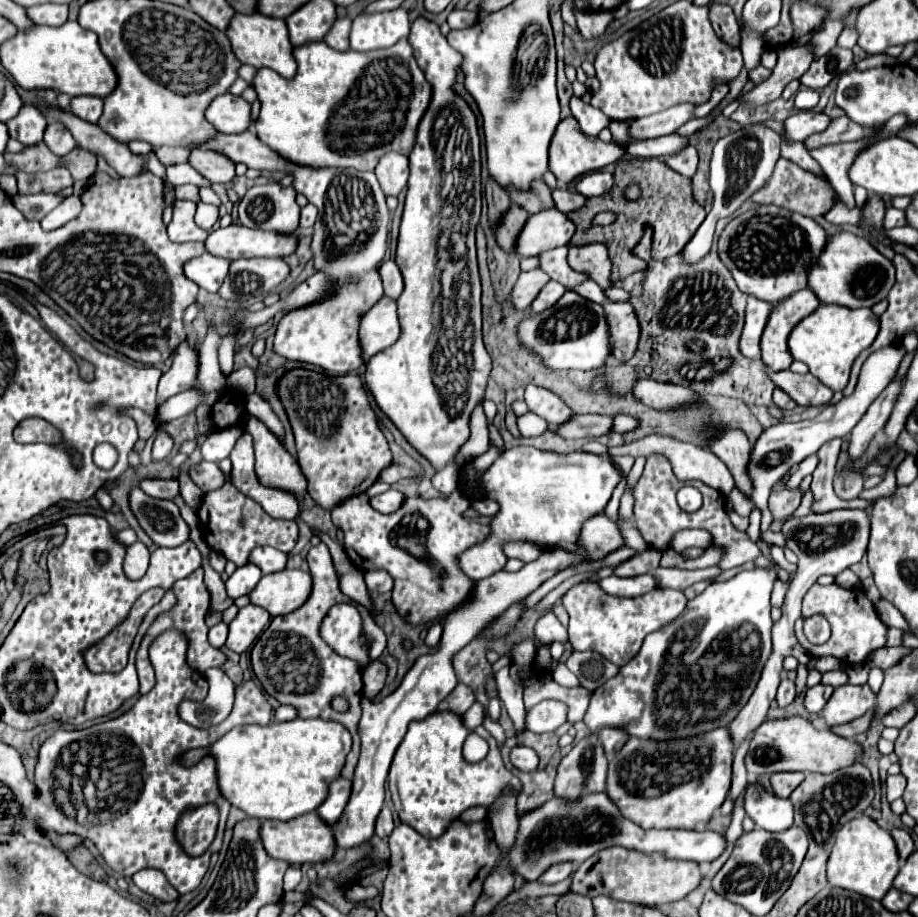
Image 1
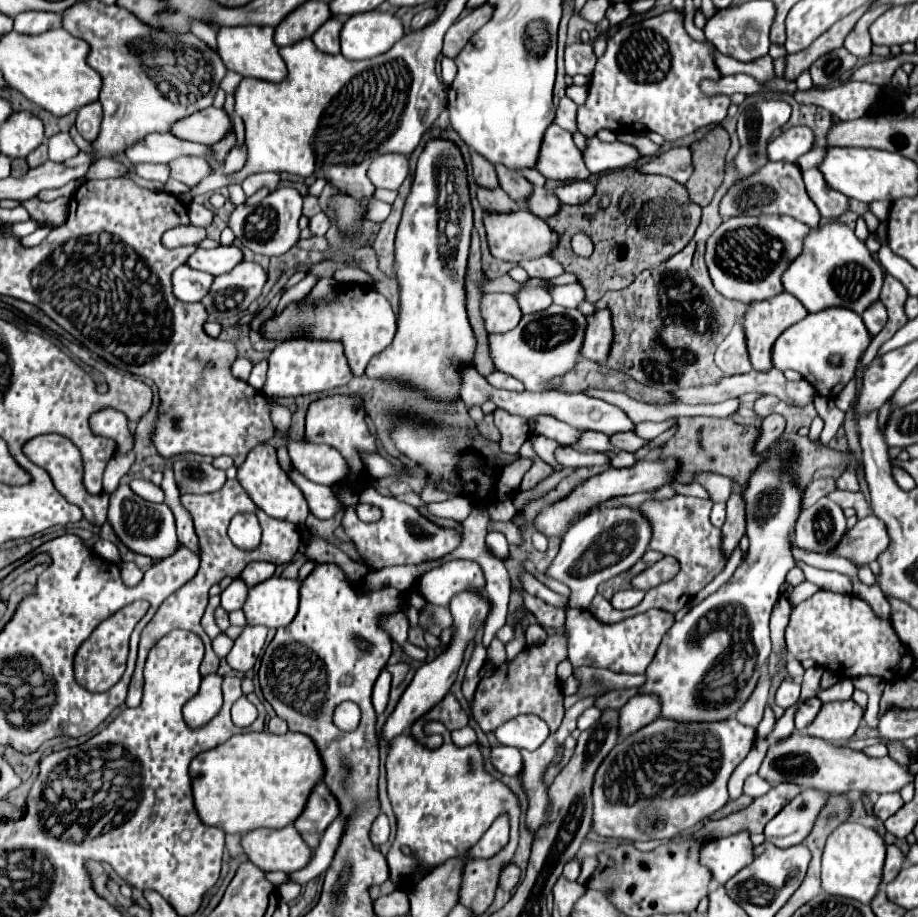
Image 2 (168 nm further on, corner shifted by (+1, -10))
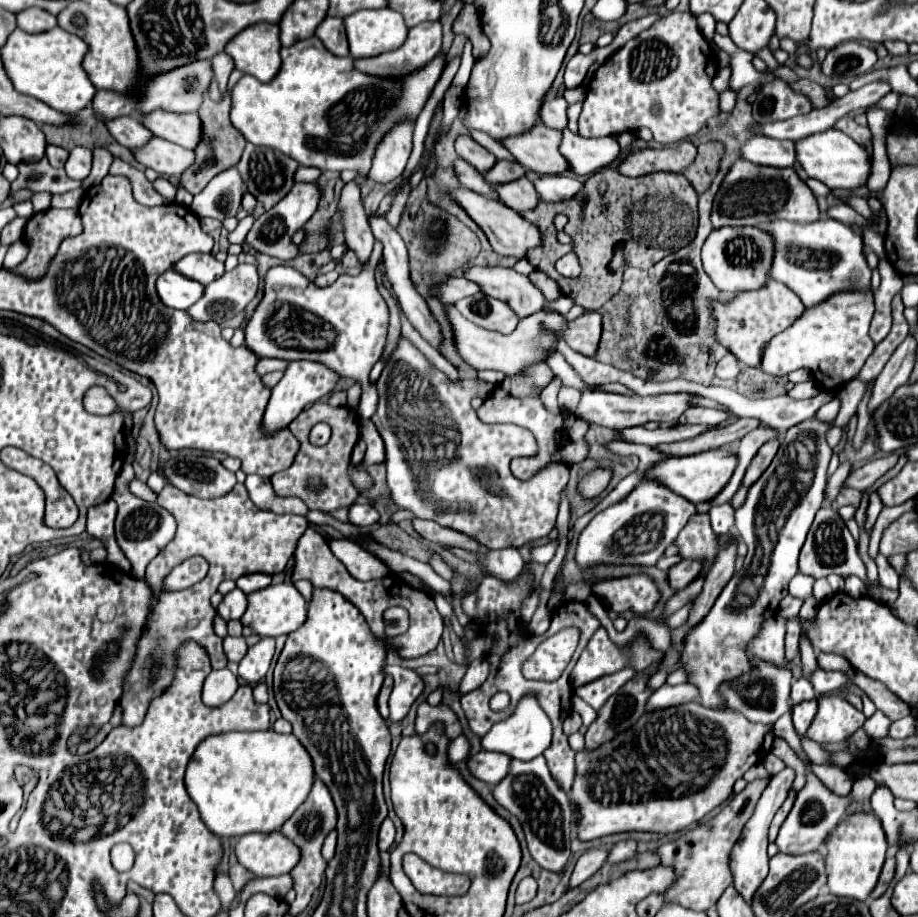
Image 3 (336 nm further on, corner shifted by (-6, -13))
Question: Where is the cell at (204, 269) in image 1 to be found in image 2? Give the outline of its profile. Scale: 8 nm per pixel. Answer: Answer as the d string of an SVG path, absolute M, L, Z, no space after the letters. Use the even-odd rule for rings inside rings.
M182 265L172 275L174 295L180 301L202 301L214 283L214 275Z

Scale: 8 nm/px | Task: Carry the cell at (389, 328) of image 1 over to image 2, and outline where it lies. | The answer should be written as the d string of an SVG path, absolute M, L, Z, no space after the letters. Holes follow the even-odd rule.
M342 283L340 295L332 303L290 303L284 313L264 323L264 337L288 339L294 335L310 335L314 339L338 339L344 343L344 351L354 375L362 375L370 359L382 353L396 335L396 315L392 305L374 287L356 283Z

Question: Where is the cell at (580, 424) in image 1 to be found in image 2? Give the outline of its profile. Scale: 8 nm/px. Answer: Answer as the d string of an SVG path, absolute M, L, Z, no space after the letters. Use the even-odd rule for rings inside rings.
M614 433L614 435L610 435L610 443L614 447L618 447L622 451L630 451L630 453L636 453L638 449L642 449L642 447L648 445L636 433Z

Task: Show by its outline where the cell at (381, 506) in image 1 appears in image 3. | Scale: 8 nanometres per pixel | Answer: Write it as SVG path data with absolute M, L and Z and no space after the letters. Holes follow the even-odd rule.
M355 504L349 508L349 522L359 528L367 528L379 522L379 514L371 504Z

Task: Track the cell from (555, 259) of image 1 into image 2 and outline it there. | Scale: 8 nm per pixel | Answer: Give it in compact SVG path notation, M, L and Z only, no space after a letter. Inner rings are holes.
M550 255L534 261L522 261L520 267L524 267L530 277L540 277L540 279L554 279L564 273L564 267Z

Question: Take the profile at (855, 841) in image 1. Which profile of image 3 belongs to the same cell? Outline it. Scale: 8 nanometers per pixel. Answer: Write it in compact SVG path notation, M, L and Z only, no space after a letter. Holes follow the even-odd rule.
M859 812L841 820L827 838L825 866L827 866L829 892L835 896L867 900L873 886L877 884L881 866L885 862L885 852L887 852L885 832L875 814Z

